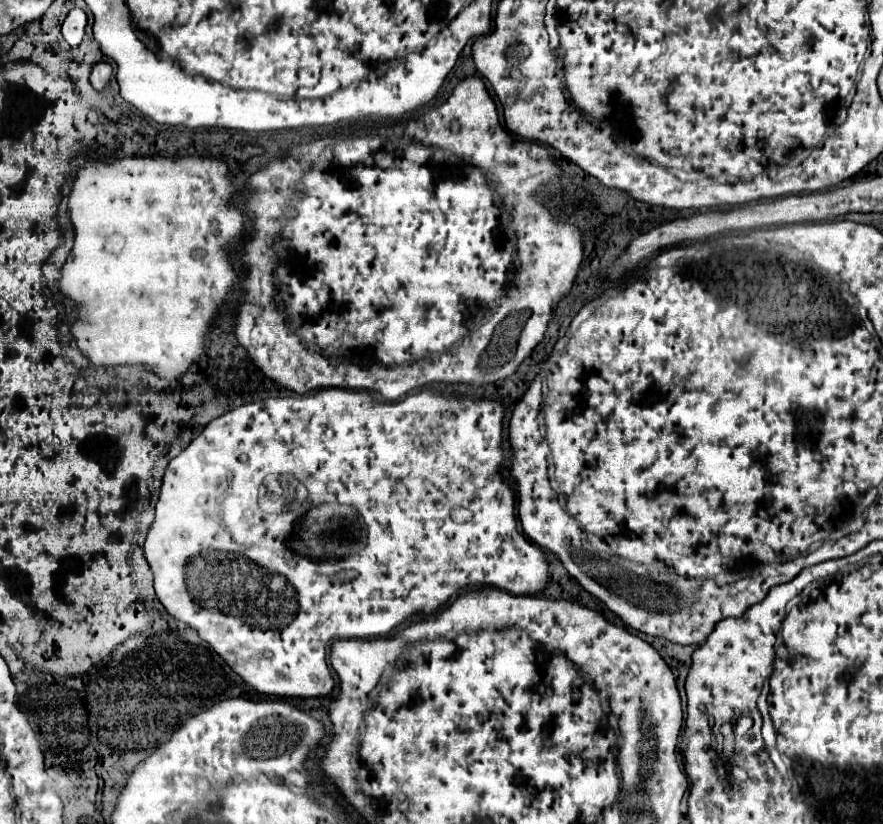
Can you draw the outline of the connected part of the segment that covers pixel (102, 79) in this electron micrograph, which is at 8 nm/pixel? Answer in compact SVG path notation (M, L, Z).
M98 63L98 65L94 65L94 69L92 69L90 83L92 83L92 87L94 87L96 91L102 91L102 89L108 85L110 77L112 77L112 67L110 67L108 63Z

